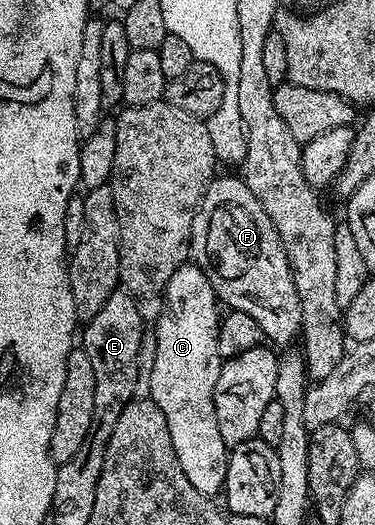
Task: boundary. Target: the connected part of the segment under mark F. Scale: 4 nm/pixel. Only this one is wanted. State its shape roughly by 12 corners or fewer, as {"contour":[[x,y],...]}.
{"contour":[[213,177],[191,257],[280,348],[302,308],[282,240],[243,177]]}

